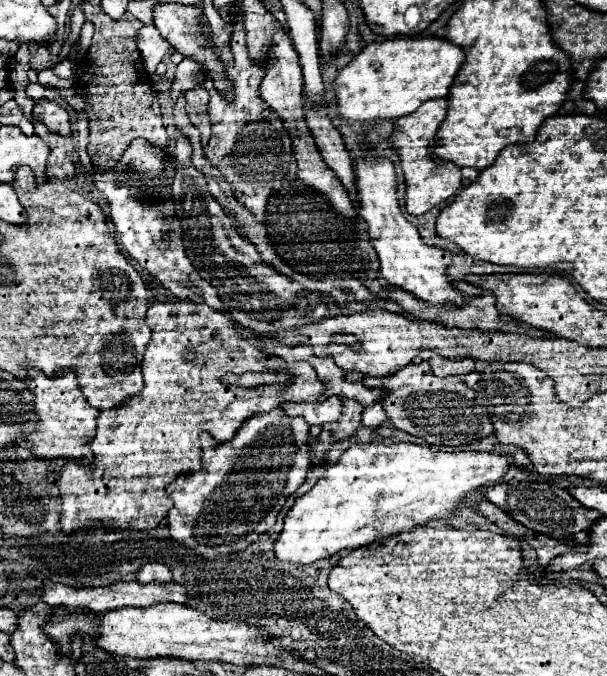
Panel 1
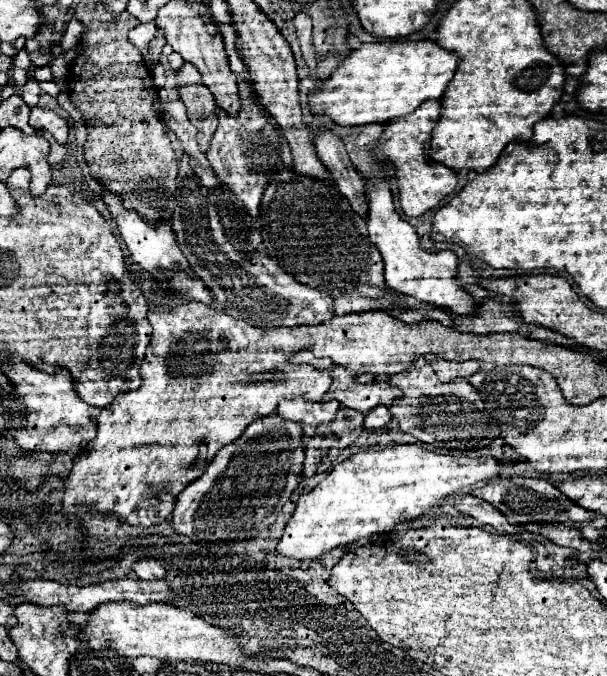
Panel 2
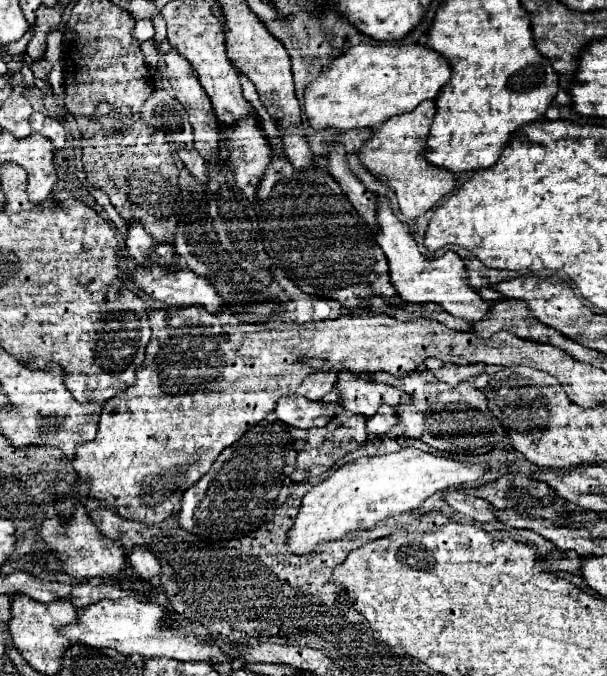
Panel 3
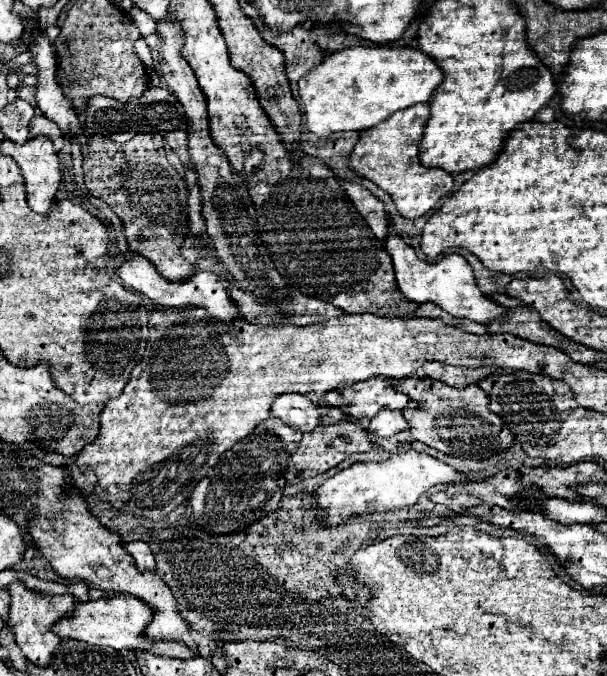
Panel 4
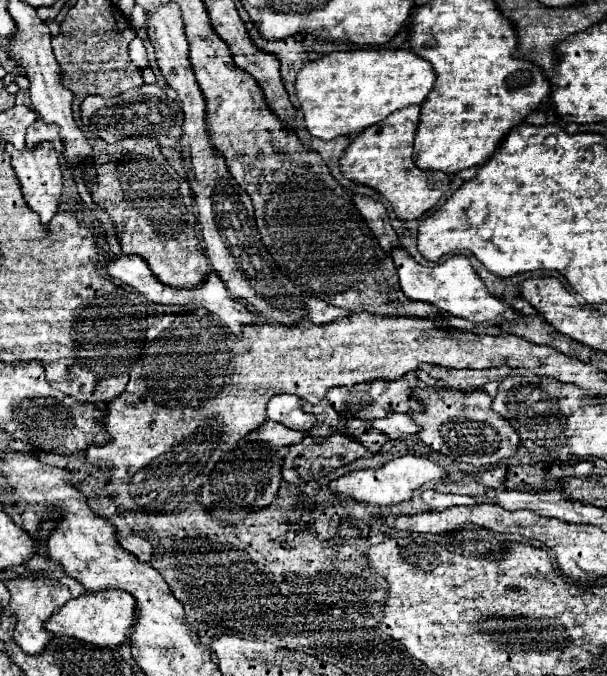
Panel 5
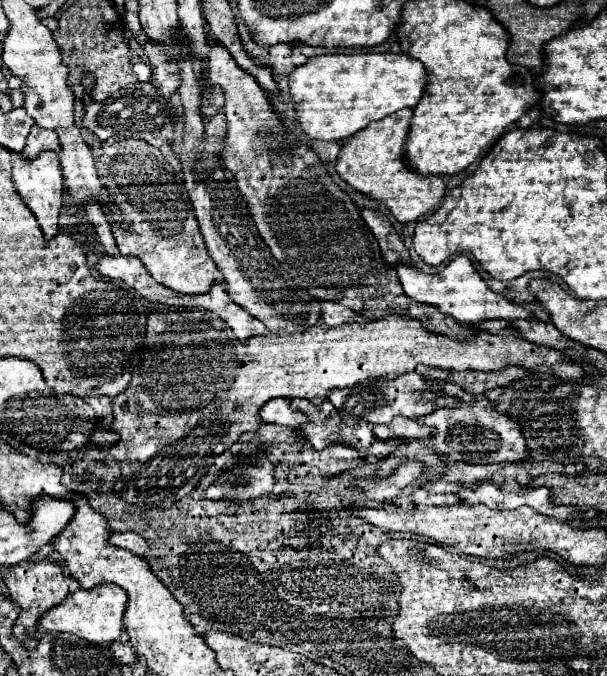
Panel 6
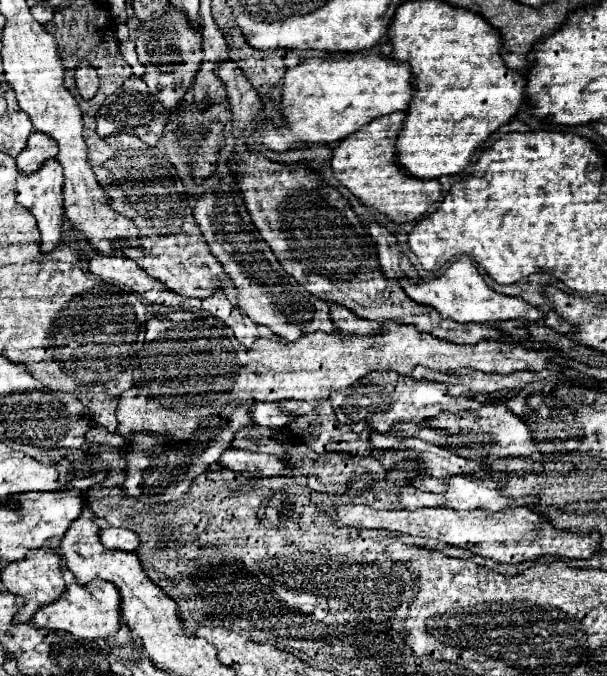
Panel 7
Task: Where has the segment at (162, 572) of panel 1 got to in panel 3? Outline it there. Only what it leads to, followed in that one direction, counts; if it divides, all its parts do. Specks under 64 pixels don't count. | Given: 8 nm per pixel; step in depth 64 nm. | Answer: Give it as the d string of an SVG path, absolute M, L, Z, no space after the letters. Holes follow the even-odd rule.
M134 546L130 552L130 564L140 578L156 584L156 580L160 576L160 562L156 560L156 556L150 550L146 550L142 546Z

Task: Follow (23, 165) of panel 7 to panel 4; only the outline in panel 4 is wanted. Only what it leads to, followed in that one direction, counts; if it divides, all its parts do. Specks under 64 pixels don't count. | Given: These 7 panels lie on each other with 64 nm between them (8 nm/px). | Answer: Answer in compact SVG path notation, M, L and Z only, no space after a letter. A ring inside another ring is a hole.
M34 116L30 122L30 138L36 138L36 136L48 136L52 140L56 152L60 152L64 146L64 136L62 136L58 124L44 116Z

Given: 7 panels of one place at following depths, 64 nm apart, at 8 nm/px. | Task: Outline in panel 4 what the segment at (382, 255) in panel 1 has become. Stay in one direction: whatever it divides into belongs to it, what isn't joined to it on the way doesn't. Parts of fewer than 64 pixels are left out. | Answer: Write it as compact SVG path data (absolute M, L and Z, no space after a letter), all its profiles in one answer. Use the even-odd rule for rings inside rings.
M390 226L390 236L386 240L386 252L392 256L398 288L408 300L414 300L418 304L432 302L456 318L468 318L472 322L484 322L484 324L508 312L504 306L494 302L490 296L486 296L478 288L470 264L460 254L450 254L442 258L442 262L436 262L436 264L426 264L424 260L416 256L414 248L404 244L404 240L394 234L392 226Z

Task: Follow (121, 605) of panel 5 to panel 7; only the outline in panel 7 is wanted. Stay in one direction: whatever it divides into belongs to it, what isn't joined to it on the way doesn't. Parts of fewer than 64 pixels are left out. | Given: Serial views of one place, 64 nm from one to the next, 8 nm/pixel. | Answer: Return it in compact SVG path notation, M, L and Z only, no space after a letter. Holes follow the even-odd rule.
M74 580L64 586L62 596L58 596L54 604L38 608L30 624L36 628L64 630L78 638L96 640L108 638L110 634L118 632L118 614L120 614L120 594L112 584L108 584L106 580L92 580L90 584L80 584Z

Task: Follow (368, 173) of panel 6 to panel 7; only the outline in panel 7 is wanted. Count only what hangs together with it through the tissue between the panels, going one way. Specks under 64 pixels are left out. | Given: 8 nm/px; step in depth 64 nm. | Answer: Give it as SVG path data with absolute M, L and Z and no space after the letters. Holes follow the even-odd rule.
M404 112L380 116L340 140L332 150L332 172L336 180L346 186L364 206L388 216L392 222L414 222L434 202L440 200L442 190L438 180L420 180L402 172L396 160L396 136L402 128Z

